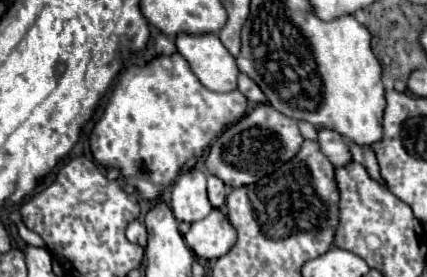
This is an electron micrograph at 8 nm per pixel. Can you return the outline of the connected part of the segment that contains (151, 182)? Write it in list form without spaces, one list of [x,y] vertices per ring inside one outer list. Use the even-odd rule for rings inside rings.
[[[180,53],[168,57],[156,57],[146,67],[132,65],[118,75],[114,85],[114,93],[104,109],[102,119],[96,123],[90,135],[90,149],[94,159],[104,167],[122,169],[122,177],[142,193],[140,197],[146,201],[158,201],[160,193],[174,183],[182,165],[192,159],[200,157],[202,151],[214,141],[222,131],[234,125],[238,119],[244,117],[248,107],[246,97],[236,89],[230,93],[214,93],[208,91],[196,75],[190,71],[186,59]]]

